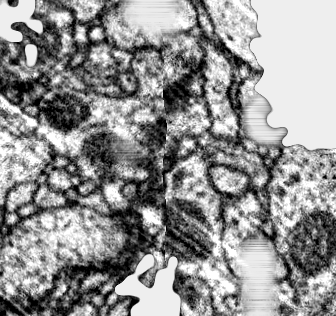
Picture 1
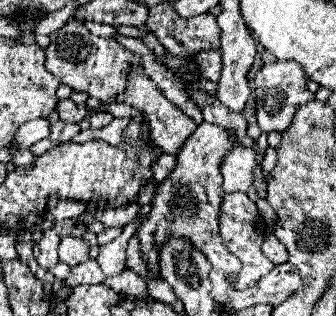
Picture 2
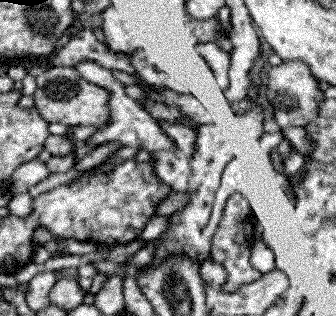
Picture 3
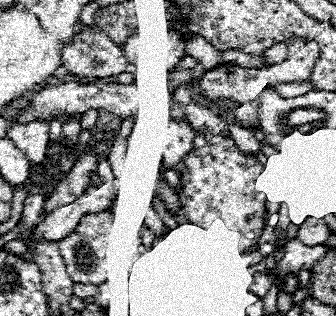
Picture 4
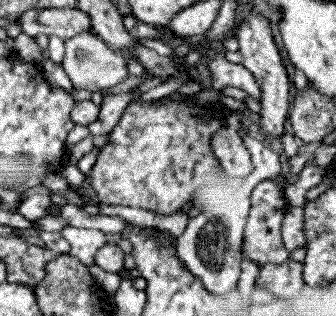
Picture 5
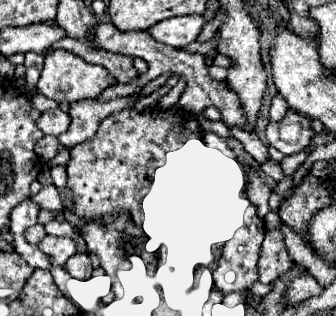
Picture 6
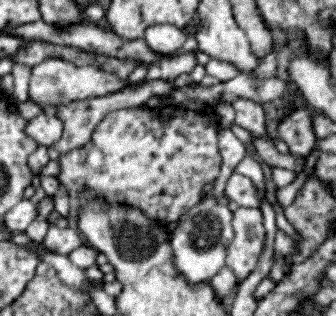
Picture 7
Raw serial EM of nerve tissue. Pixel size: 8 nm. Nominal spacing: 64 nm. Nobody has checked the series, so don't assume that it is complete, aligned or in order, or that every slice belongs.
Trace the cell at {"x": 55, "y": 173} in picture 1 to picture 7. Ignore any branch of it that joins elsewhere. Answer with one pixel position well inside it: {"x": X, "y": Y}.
{"x": 46, "y": 131}

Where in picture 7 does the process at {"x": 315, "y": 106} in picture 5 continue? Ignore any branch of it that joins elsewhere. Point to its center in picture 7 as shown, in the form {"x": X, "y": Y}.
{"x": 297, "y": 130}

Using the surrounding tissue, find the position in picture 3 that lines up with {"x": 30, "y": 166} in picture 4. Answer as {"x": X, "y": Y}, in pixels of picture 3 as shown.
{"x": 200, "y": 24}

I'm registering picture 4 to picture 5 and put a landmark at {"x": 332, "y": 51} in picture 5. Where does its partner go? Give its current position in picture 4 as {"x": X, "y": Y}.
{"x": 41, "y": 30}

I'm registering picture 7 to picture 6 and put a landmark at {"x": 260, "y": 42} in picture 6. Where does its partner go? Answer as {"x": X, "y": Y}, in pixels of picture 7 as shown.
{"x": 252, "y": 47}

